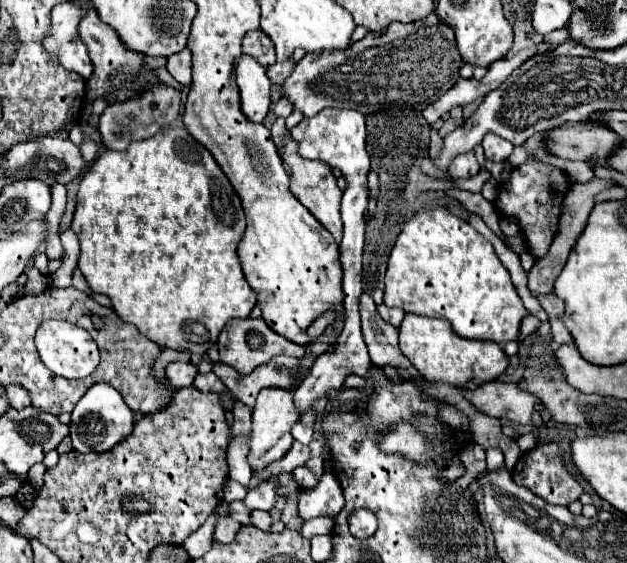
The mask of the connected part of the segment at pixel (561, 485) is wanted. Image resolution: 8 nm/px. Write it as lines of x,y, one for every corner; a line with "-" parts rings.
546,443
546,445
536,445
532,451
524,453
520,457
520,461
516,463
512,477
518,485
528,487
532,493
536,493
538,497
542,497
544,501
552,503
552,505
570,505
572,501
576,501
584,489
582,485
566,471
566,467
562,465
560,459
560,447
556,443

